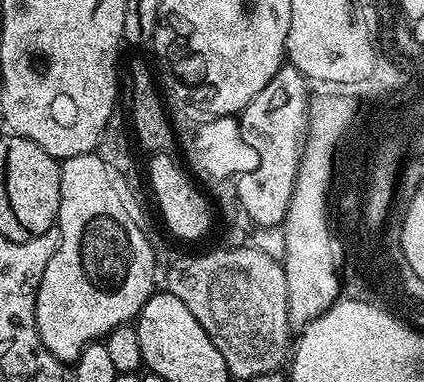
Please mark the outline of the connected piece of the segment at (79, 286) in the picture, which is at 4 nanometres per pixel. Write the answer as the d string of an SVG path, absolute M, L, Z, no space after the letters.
M97 153L78 155L62 160L61 201L57 230L59 244L45 265L41 285L37 289L35 320L41 341L53 357L68 365L75 362L83 350L91 343L106 340L119 327L128 326L138 320L145 301L156 290L155 251L147 240L147 235L135 224L129 208L123 204L119 191L115 188L112 172L101 161Z

